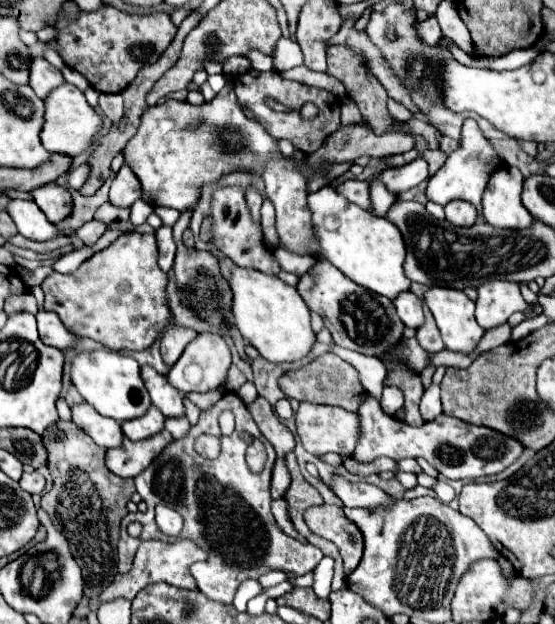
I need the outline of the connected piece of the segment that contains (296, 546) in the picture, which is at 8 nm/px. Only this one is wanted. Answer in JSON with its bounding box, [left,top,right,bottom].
[117,391,323,603]

